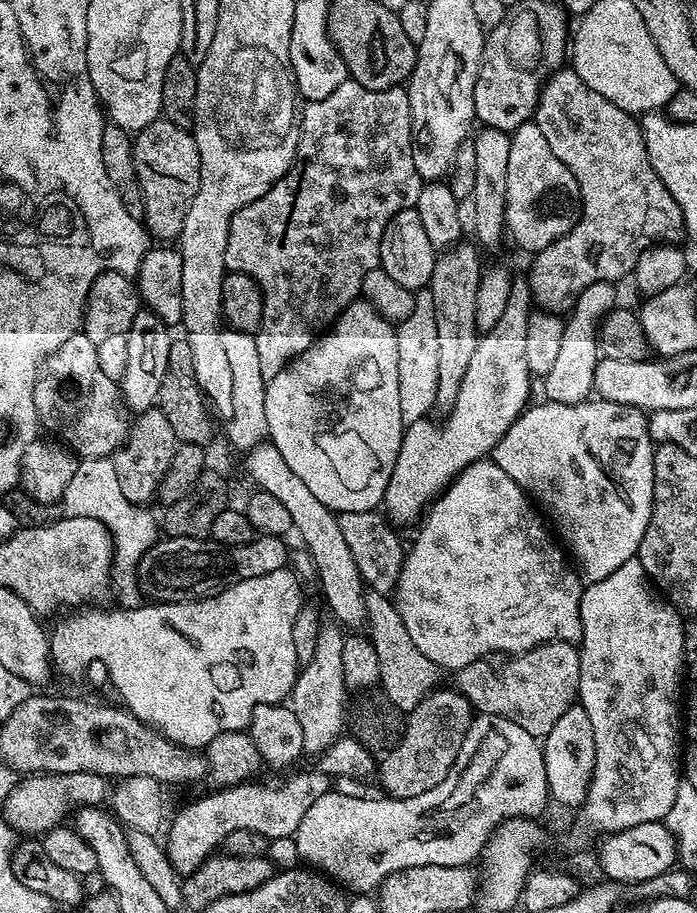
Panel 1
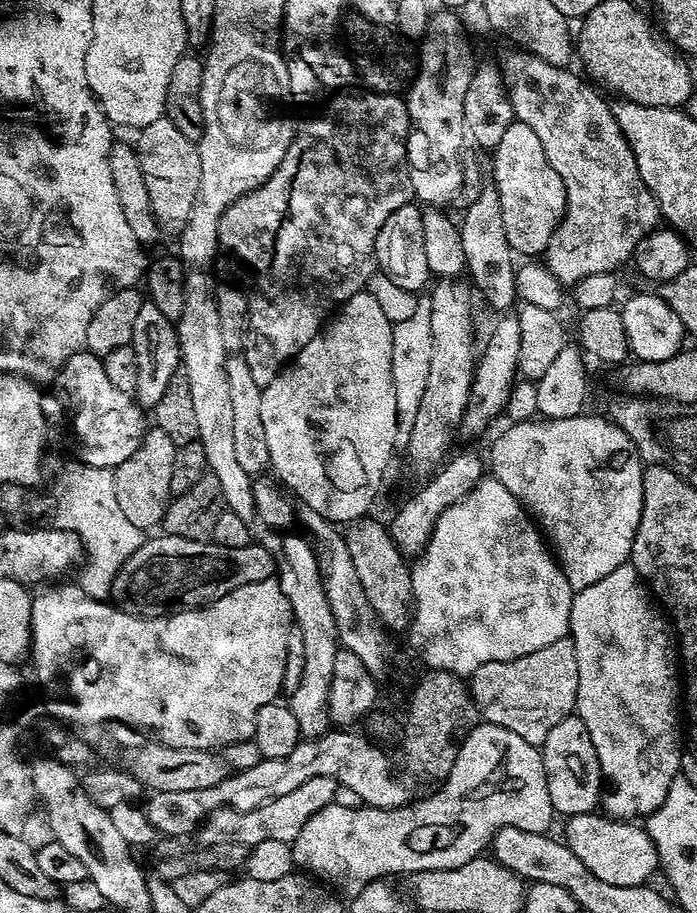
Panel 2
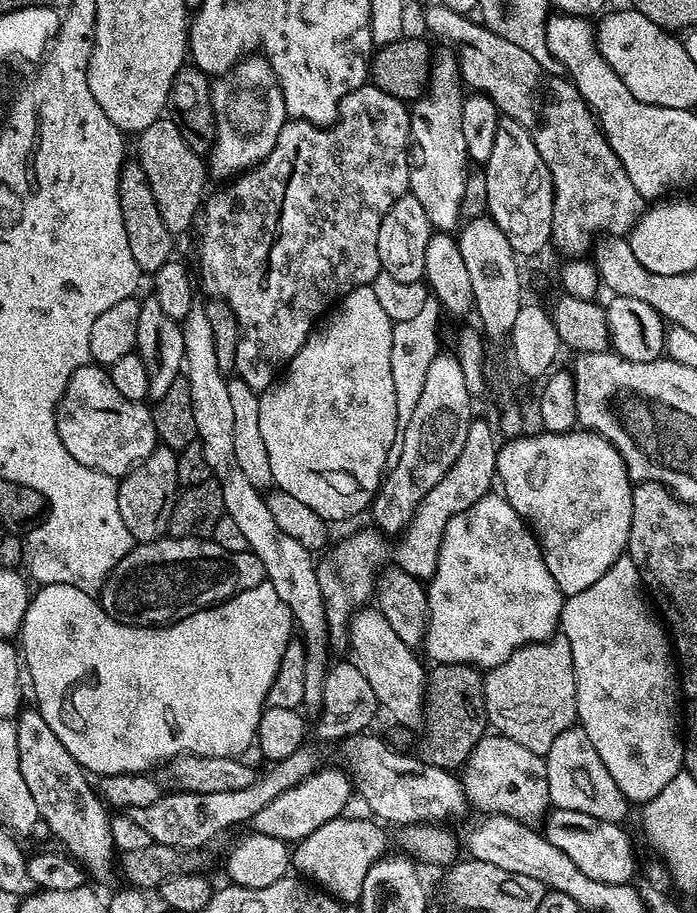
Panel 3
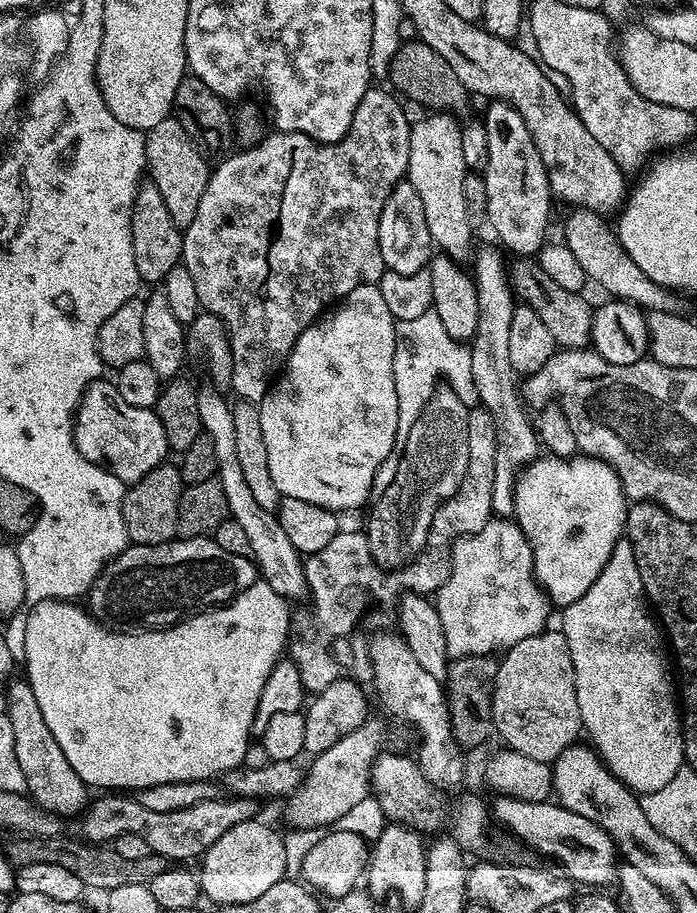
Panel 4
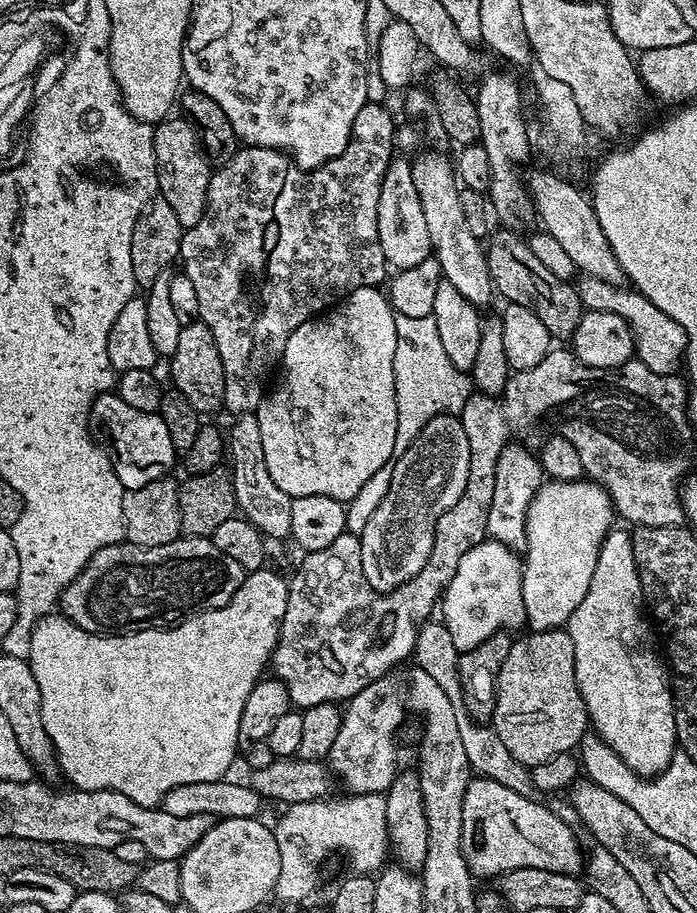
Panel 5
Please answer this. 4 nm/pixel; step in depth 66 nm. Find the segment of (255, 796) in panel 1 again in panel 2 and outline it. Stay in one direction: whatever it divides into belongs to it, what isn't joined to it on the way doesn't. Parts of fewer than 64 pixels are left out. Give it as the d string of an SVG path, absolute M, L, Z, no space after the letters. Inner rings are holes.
M310 778L306 782L302 782L302 786L298 786L298 790L294 790L291 794L282 794L282 798L274 798L252 810L245 812L233 808L214 810L205 818L199 829L198 840L202 844L237 840L239 844L253 846L266 839L273 839L291 845L292 840L298 838L302 826L306 826L306 822L310 822L310 818L314 818L314 814L318 814L318 810L333 803L337 796L338 785L335 780Z

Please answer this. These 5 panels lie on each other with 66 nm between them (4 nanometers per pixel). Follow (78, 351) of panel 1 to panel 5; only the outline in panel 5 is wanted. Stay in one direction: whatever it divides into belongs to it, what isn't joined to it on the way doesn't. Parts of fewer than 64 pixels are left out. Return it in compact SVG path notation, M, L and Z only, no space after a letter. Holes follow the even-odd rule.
M104 392L92 404L91 423L100 427L102 435L108 439L107 447L114 457L114 467L118 474L118 482L126 490L150 486L150 482L163 480L175 464L178 464L178 453L174 442L170 442L170 433L166 431L166 422L162 422L159 414L134 410L134 406L126 406L122 398L115 392Z

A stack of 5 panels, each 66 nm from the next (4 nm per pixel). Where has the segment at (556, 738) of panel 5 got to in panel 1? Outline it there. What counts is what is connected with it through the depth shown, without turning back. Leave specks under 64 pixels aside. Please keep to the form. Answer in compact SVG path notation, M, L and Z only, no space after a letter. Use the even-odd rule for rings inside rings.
M553 640L551 644L538 644L528 652L513 655L509 660L512 661L498 672L488 666L487 659L470 662L470 666L462 666L455 673L454 687L470 701L477 713L510 718L510 722L522 726L522 730L526 730L531 736L543 738L547 736L550 726L554 726L554 722L558 722L558 718L562 718L562 714L566 714L566 710L573 707L577 699L582 671L580 649L575 644Z

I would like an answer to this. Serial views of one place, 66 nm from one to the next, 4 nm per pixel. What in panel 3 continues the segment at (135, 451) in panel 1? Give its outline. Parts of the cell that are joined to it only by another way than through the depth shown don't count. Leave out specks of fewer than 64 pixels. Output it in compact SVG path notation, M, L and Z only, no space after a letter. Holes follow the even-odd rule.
M157 446L141 464L136 464L117 483L118 514L126 522L133 541L147 542L161 539L167 533L170 514L174 514L176 497L182 491L178 478L178 455L170 448Z

